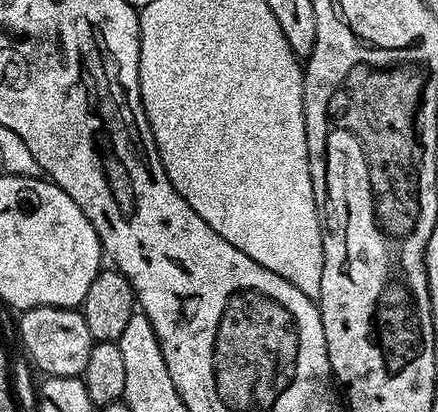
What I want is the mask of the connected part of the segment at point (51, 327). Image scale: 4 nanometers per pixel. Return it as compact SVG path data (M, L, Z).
M35 306L23 311L20 317L20 342L32 362L41 370L41 375L54 378L78 378L86 368L86 360L90 360L90 348L93 339L79 309L70 306Z

